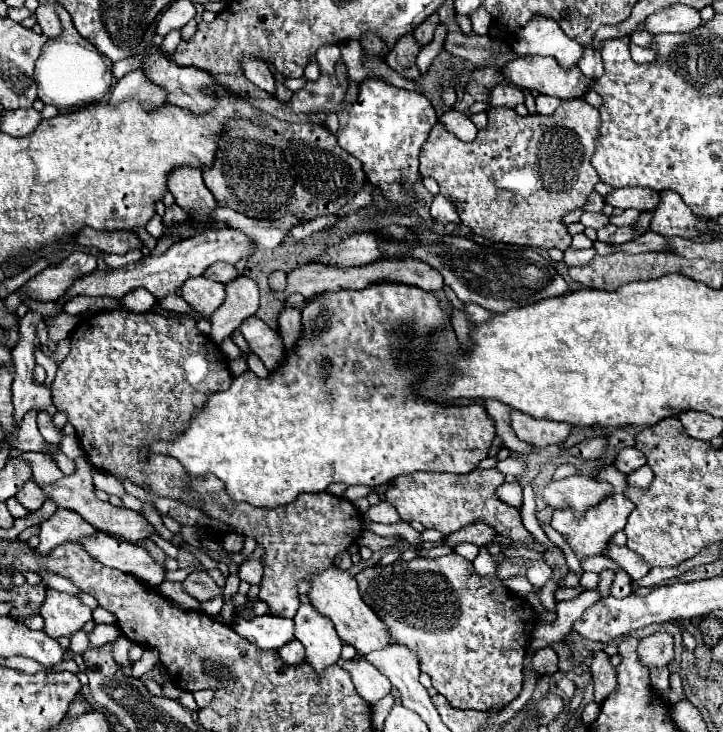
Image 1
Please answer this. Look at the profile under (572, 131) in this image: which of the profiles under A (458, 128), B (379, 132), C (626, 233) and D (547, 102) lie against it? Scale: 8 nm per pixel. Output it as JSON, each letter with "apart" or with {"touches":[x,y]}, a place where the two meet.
{"A":{"touches":[456,135]},"B":{"touches":[421,148]},"C":"apart","D":{"touches":[552,113]}}

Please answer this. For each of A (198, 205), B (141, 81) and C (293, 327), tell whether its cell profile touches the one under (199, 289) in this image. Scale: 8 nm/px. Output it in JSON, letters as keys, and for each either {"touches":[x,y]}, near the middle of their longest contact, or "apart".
{"A":"apart","B":"apart","C":"apart"}

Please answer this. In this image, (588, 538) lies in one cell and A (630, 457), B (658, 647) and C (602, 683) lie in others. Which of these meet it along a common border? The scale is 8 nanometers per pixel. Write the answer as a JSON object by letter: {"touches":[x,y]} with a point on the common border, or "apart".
{"A":{"touches":[616,468]},"B":"apart","C":"apart"}

